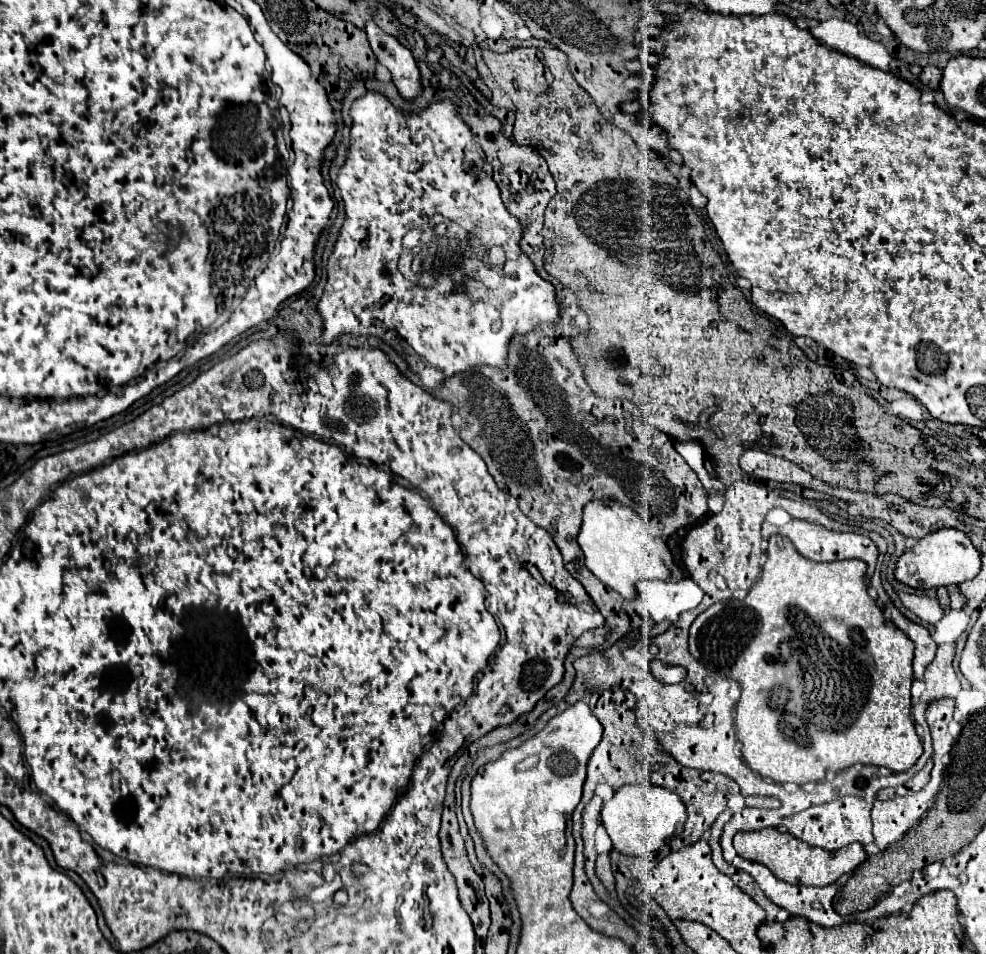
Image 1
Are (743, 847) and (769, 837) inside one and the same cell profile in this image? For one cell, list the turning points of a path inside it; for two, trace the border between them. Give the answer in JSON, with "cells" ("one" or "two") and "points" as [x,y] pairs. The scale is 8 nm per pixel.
{"cells":"one","points":[[758,841]]}

